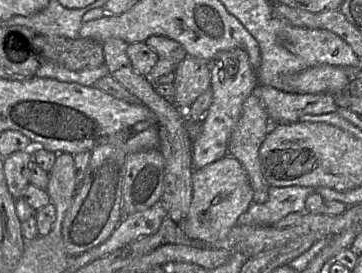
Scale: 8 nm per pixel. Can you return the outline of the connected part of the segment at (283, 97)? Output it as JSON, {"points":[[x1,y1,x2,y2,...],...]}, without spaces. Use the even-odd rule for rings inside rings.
{"points":[[259,85,258,95,272,123,293,123,304,115,337,111,334,98,327,93,298,94]]}

